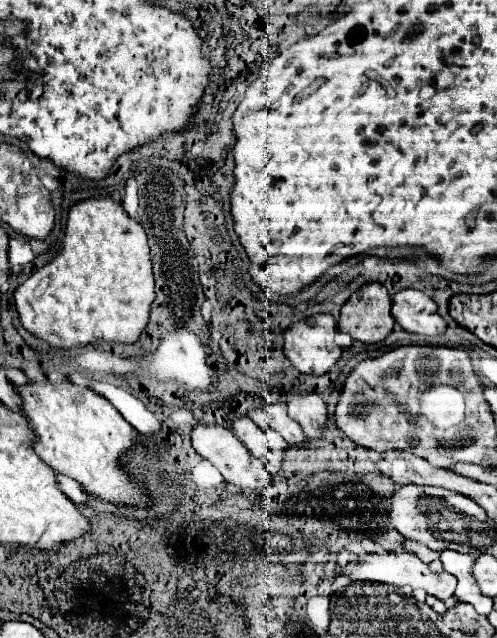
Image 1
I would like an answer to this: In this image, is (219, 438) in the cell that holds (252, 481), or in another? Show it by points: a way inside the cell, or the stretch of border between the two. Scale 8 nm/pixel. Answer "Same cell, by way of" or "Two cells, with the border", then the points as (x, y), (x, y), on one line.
Same cell, by way of (233, 461)

